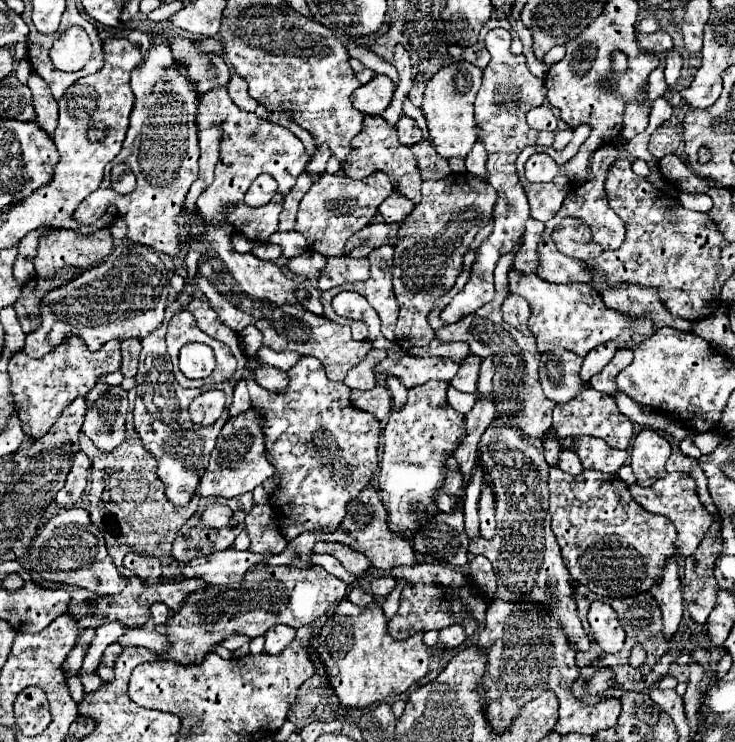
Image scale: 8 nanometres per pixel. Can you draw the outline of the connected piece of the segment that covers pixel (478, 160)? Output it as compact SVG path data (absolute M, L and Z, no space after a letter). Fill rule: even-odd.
M476 141L476 143L474 143L474 147L472 147L470 153L466 155L464 163L466 163L466 169L468 169L472 175L478 175L480 179L486 179L486 151L484 151L482 141Z

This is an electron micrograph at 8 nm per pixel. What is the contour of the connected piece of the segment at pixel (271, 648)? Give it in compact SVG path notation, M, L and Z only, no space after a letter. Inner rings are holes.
M278 625L278 627L272 627L264 639L266 639L266 647L264 647L264 653L268 655L278 655L280 651L284 651L284 647L290 645L290 641L296 637L296 629L292 627L286 627L286 625Z

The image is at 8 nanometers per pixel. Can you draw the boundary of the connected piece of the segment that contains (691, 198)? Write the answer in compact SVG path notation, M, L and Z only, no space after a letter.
M680 193L678 201L684 209L690 211L708 211L712 207L712 199L704 193Z

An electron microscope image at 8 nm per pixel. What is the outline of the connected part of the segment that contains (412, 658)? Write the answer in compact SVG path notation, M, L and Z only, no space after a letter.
M340 601L334 615L314 631L310 647L324 663L330 687L344 707L362 709L386 699L392 693L408 691L416 681L428 675L430 655L422 641L422 633L406 641L394 641L386 631L386 615L378 603L374 607L356 607L350 601Z

